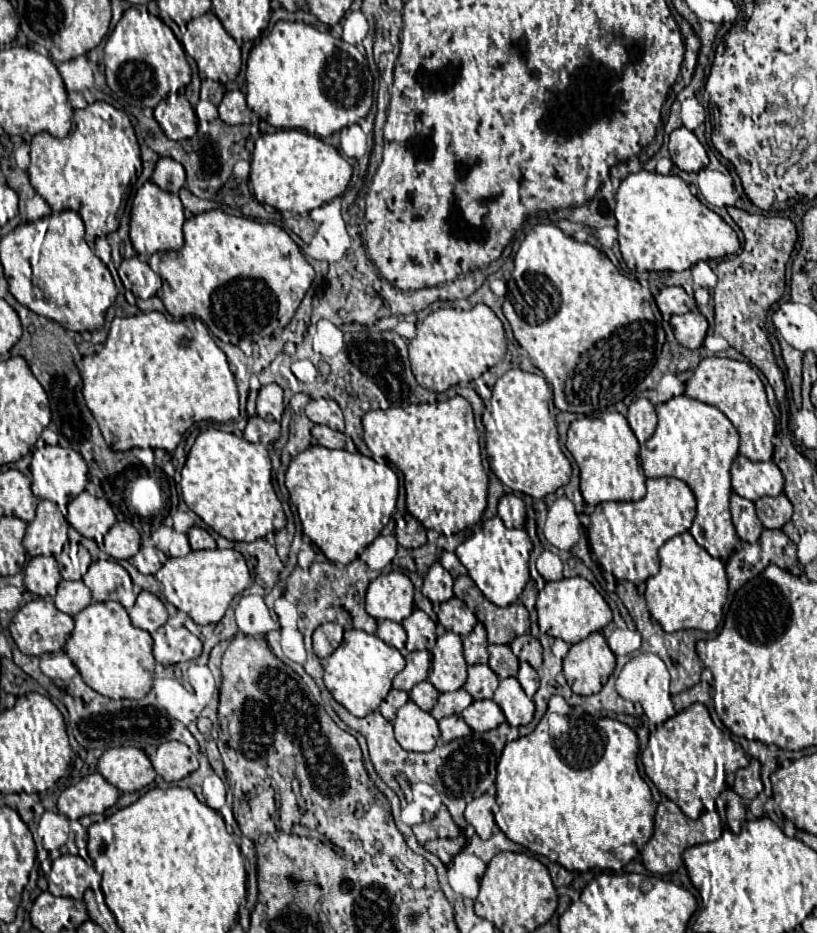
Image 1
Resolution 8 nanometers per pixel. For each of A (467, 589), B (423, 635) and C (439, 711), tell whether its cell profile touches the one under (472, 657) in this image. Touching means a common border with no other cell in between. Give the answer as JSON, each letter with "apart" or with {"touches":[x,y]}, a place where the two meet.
{"A":{"touches":[485,630]},"B":"apart","C":"apart"}

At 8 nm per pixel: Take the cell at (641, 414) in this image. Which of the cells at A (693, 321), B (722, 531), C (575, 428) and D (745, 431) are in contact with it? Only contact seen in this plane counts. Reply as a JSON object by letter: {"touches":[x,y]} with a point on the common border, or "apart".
{"A":"apart","B":{"touches":[654,429]},"C":{"touches":[632,430]},"D":"apart"}

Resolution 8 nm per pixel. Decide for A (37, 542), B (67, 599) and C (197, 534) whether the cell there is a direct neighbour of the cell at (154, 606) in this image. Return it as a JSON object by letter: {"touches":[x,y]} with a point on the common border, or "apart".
{"A":"apart","B":"apart","C":"apart"}

